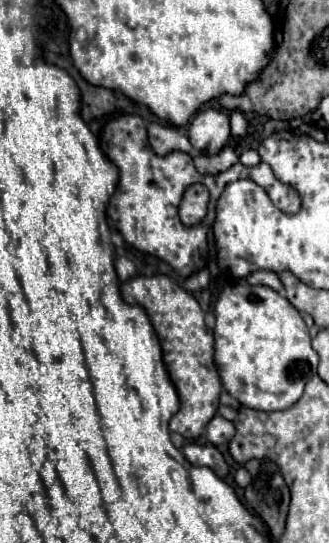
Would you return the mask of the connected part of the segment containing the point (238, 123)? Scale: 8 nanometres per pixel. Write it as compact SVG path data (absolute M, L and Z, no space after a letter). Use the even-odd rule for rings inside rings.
M233 111L231 113L231 135L233 135L233 139L235 141L241 141L245 133L247 133L247 121L245 121L243 113Z

